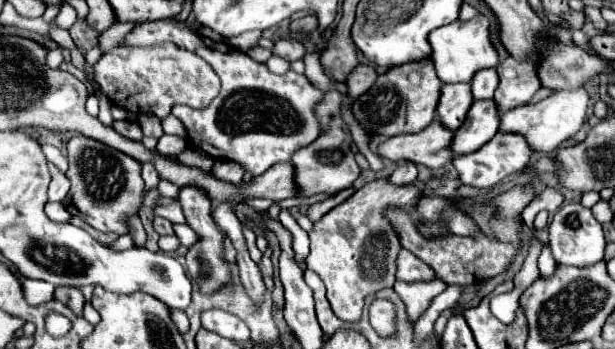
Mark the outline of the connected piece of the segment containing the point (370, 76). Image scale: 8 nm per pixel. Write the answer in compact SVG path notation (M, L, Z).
M360 64L360 68L356 68L356 72L352 72L352 80L346 82L348 90L350 90L350 98L366 94L374 86L376 78L378 78L378 74L372 64Z

